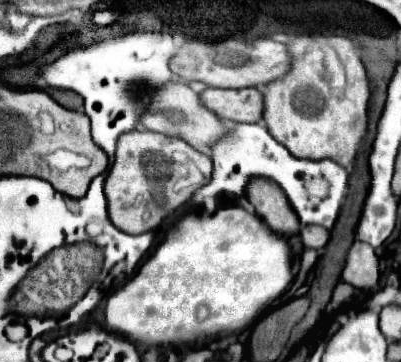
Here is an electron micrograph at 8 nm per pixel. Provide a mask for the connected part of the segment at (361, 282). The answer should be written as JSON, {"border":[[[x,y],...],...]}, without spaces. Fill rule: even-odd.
{"border":[[[355,240],[347,252],[341,280],[355,288],[371,290],[379,284],[379,278],[381,278],[379,258],[377,258],[375,250],[369,244]]]}

